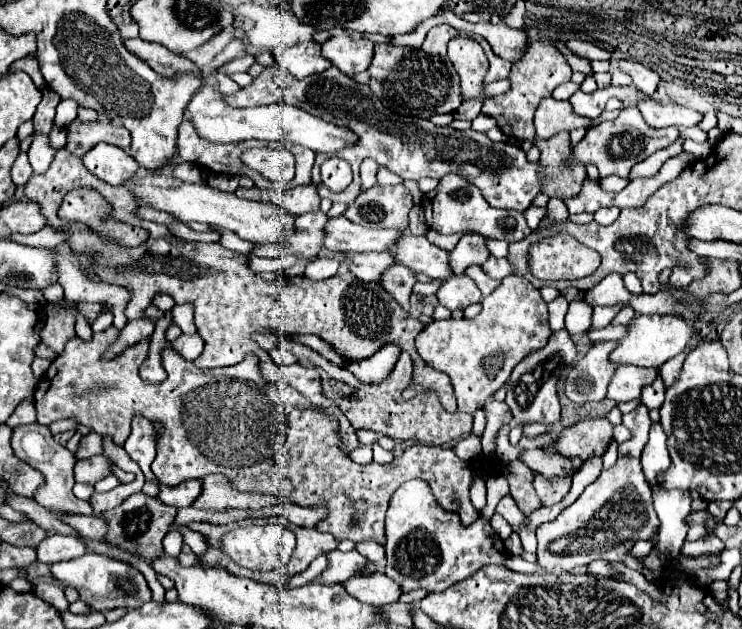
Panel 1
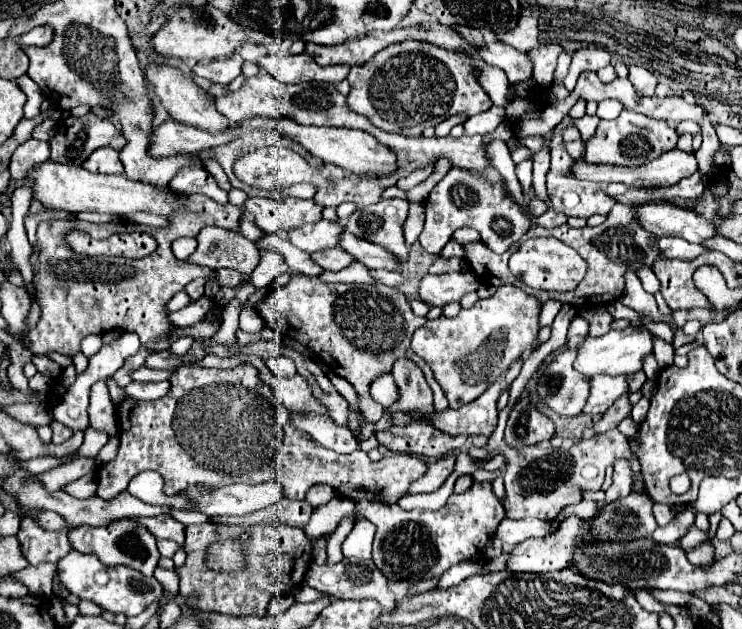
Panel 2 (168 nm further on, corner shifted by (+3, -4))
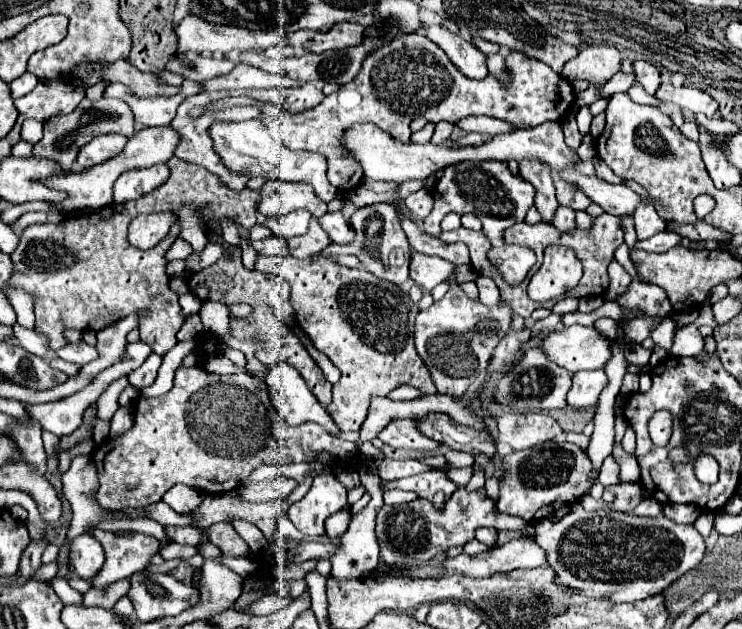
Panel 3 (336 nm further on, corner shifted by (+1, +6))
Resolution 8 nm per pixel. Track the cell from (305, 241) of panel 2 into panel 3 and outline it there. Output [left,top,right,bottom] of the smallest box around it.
[260,210,312,238]

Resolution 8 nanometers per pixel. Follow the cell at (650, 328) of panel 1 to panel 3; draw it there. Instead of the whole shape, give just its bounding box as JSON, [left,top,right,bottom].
[538,326,610,374]

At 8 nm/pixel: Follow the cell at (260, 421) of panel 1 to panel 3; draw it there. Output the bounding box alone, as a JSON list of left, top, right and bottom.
[96,368,358,510]

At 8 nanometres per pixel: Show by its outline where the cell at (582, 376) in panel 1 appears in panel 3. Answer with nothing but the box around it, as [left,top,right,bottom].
[492,348,570,412]

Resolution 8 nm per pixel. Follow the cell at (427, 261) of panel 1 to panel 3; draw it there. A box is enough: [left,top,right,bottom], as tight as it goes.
[320,212,354,244]

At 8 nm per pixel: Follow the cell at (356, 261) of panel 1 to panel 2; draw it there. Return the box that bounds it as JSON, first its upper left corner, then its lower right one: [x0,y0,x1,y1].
[312,248,354,270]

